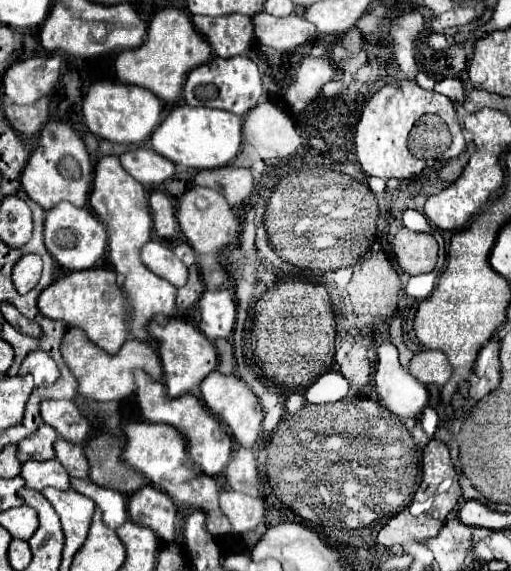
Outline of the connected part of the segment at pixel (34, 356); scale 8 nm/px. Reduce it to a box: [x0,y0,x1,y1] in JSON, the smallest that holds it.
[20,348,60,386]

